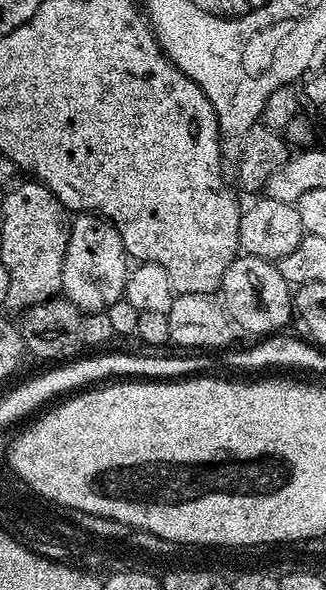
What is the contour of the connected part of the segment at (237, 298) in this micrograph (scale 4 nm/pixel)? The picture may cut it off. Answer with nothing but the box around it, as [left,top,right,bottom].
[220,255,292,335]

